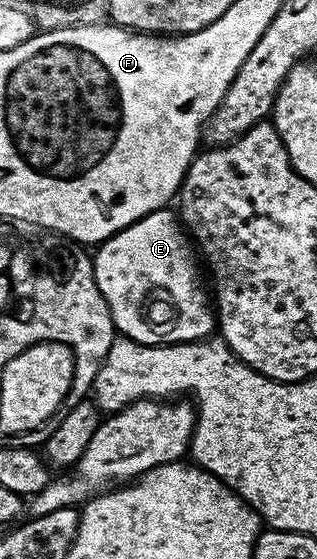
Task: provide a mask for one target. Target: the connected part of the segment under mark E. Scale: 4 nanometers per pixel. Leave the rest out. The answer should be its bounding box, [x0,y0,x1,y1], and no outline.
[93,209,216,347]

